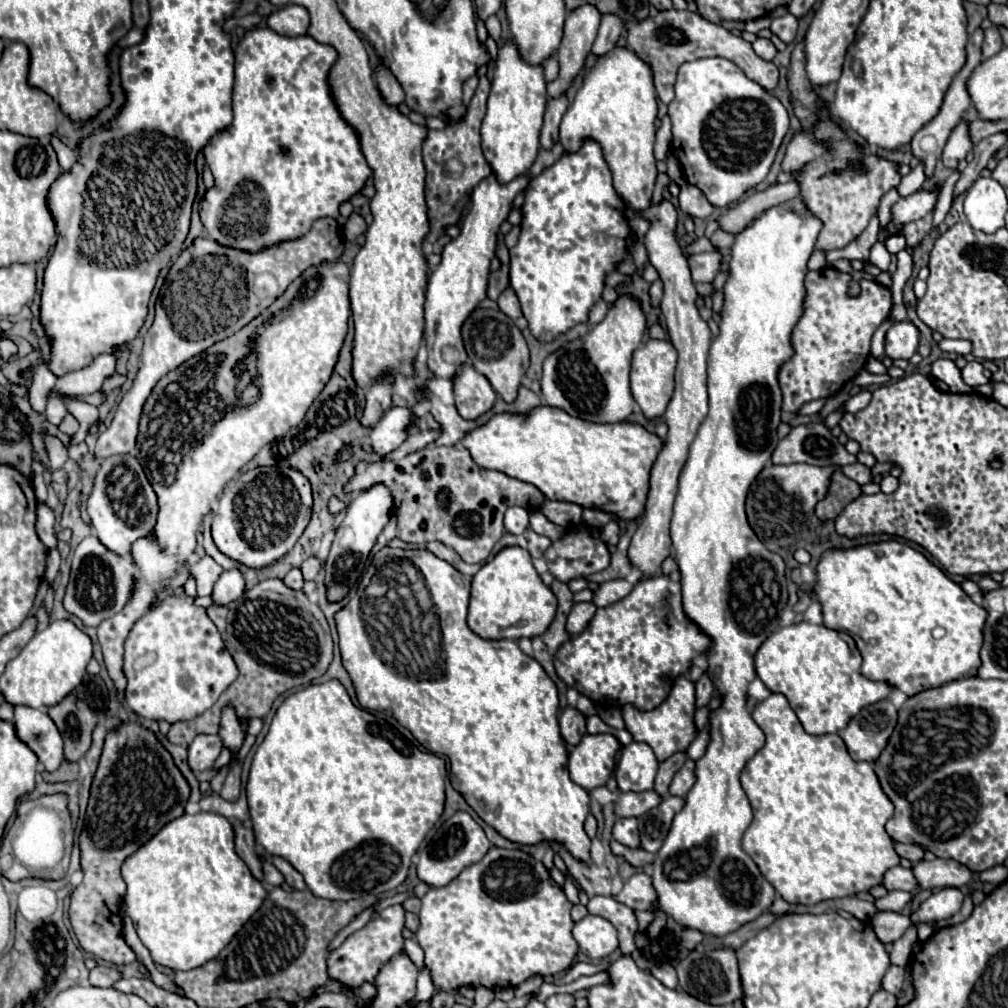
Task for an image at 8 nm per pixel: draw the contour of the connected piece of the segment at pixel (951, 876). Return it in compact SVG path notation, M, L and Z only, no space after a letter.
M936 858L932 862L920 860L912 870L916 872L922 890L946 888L946 886L960 888L972 880L972 872L956 860L944 860L944 858Z

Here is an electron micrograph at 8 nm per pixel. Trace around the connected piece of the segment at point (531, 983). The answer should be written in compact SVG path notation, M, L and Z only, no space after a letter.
M532 976L532 978L528 978L528 980L524 980L522 984L518 984L516 988L514 988L514 996L524 996L524 994L532 994L532 992L536 992L538 988L540 988L540 984L544 982L544 978L542 976Z

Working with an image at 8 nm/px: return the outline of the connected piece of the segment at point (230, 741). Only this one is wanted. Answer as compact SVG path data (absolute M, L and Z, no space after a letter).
M224 708L224 712L222 712L222 724L220 724L218 736L222 738L224 748L230 750L232 754L236 754L242 748L244 730L242 730L240 722L236 720L236 714L232 712L232 708Z

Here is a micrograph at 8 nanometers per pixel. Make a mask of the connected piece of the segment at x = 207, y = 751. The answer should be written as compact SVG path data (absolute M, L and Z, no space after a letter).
M196 736L188 746L188 766L192 772L204 772L214 766L214 760L220 756L222 744L218 736Z

